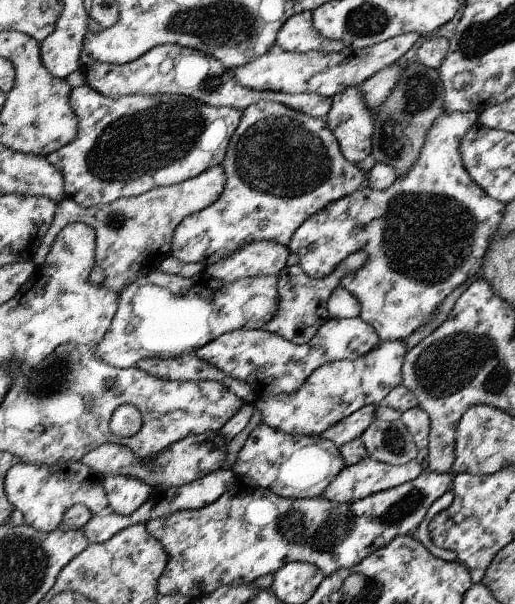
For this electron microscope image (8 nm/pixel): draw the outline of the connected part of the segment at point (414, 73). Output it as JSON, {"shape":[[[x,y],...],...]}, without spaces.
{"shape":[[[412,58],[407,61],[402,78],[398,79],[385,102],[373,111],[373,157],[377,162],[391,165],[398,177],[415,164],[427,131],[435,119],[444,113],[443,93],[443,83],[437,70],[428,69]]]}

